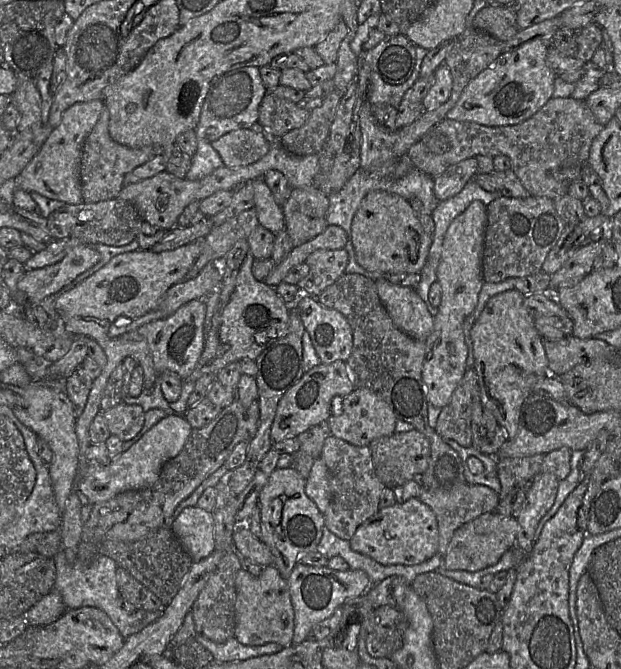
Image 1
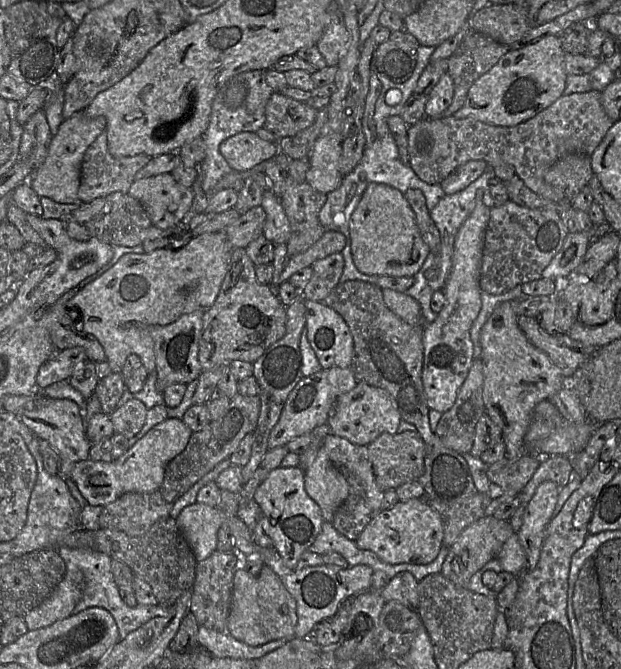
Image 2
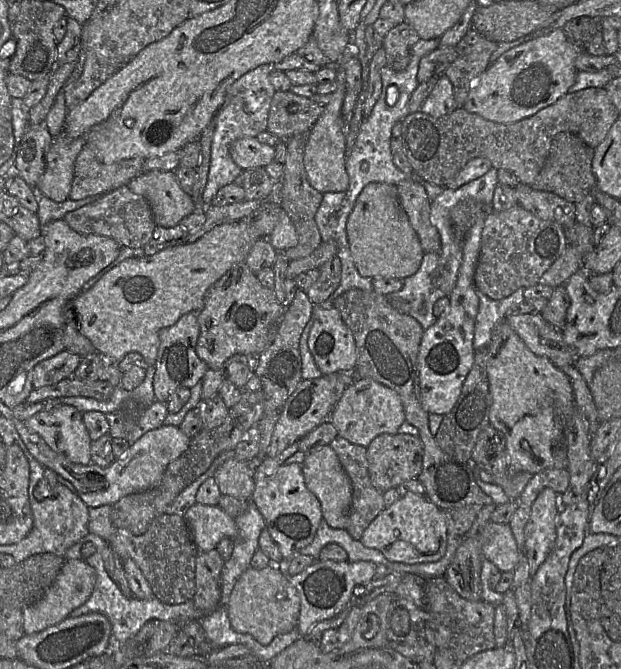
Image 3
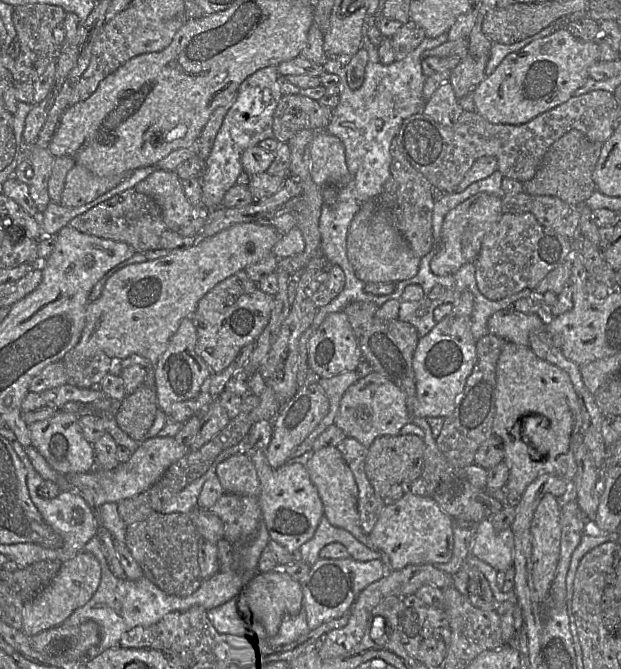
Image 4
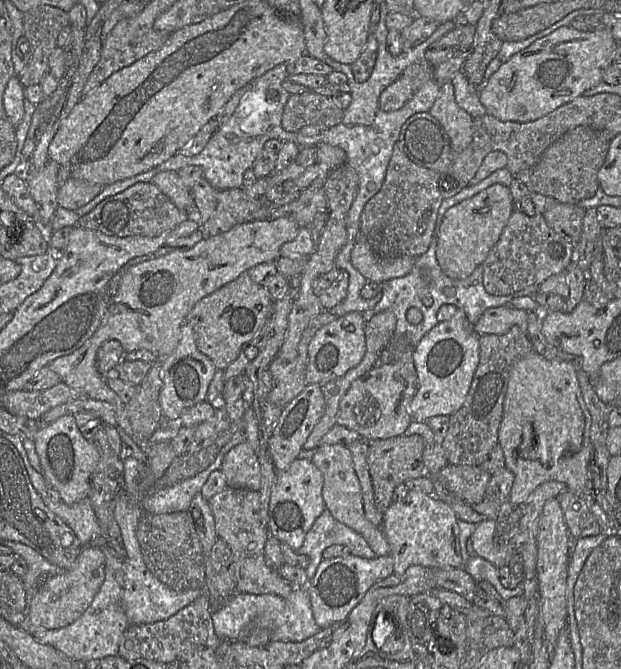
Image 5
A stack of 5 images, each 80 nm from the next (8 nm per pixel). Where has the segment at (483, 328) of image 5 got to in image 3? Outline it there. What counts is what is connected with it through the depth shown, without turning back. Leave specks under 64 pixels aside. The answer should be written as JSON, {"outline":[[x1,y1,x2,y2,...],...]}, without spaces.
{"outline":[[540,314,507,315,505,321,537,356,547,358,555,367,574,365,579,358,568,346,562,331,546,322]]}

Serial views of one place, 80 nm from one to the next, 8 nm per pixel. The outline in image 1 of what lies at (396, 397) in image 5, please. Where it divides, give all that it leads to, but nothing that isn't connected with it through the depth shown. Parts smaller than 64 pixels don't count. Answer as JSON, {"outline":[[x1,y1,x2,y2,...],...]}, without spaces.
{"outline":[[357,388,342,398,341,404,335,408,328,418,328,426,333,436,354,446,363,447,380,437,395,433,397,417,390,406,376,393,367,388]]}

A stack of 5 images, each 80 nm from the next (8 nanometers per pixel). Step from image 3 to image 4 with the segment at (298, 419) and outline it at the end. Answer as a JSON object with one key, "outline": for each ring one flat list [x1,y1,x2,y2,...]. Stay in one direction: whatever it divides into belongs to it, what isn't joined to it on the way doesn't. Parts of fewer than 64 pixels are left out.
{"outline":[[319,383,304,384,295,395,283,404,280,413,273,421,273,433,266,450,266,457,273,468,279,468,286,463,292,450,315,429,327,415,329,400]]}

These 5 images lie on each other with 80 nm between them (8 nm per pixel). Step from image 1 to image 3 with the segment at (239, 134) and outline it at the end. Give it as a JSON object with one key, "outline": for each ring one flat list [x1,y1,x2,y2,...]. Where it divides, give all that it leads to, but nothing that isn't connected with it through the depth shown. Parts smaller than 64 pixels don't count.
{"outline":[[244,137,230,145,229,153,235,164,245,171,267,166,275,157,276,149,260,143,257,137]]}

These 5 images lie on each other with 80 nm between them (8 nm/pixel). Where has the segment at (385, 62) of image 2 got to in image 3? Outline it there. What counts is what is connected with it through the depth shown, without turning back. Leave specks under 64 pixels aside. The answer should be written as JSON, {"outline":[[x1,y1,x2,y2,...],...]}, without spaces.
{"outline":[[407,22,395,25,383,40,387,60,385,67,395,72,404,71,410,62,411,49,419,39,415,29]]}

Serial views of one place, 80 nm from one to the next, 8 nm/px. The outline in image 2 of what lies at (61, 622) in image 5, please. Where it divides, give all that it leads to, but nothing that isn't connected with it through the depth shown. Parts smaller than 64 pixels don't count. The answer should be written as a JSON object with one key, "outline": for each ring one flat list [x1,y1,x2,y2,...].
{"outline":[[69,570,54,591,24,616,29,631,50,626,72,615,82,596,84,577,79,570]]}

